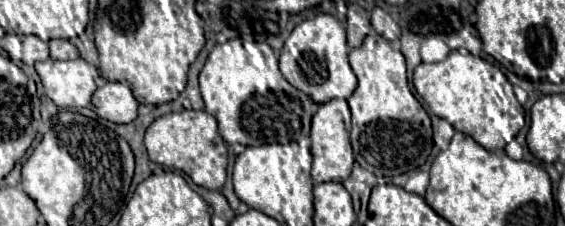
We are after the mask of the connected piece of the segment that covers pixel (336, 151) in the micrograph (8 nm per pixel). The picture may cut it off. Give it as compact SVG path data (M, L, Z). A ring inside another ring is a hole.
M332 99L320 106L312 118L310 150L313 157L311 178L314 184L322 182L342 182L350 176L354 164L354 153L350 143L351 112L345 99Z

